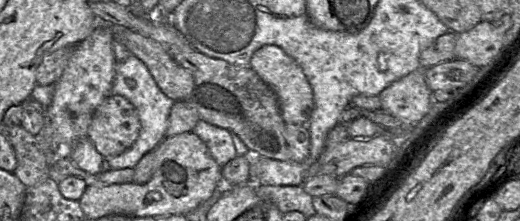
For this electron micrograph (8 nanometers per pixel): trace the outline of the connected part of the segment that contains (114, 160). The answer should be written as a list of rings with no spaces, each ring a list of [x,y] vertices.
[[[134,55],[116,63],[111,95],[121,95],[134,105],[141,129],[137,140],[130,148],[120,155],[105,158],[106,166],[116,170],[134,168],[145,154],[154,150],[166,137],[170,111],[175,102],[161,91],[147,66]]]

